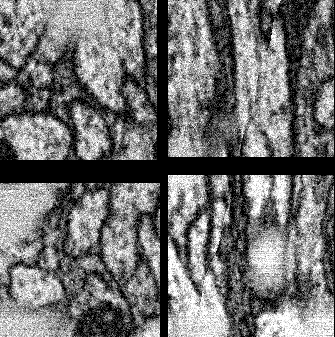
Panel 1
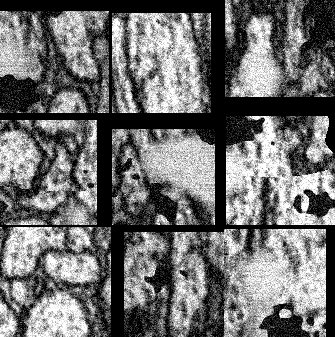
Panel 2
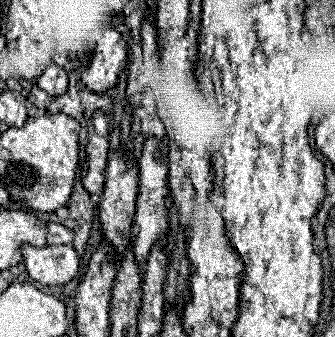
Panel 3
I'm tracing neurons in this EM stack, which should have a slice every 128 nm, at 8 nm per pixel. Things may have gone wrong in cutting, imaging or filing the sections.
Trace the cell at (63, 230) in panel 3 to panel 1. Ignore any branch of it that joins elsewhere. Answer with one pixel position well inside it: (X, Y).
(49, 260)

